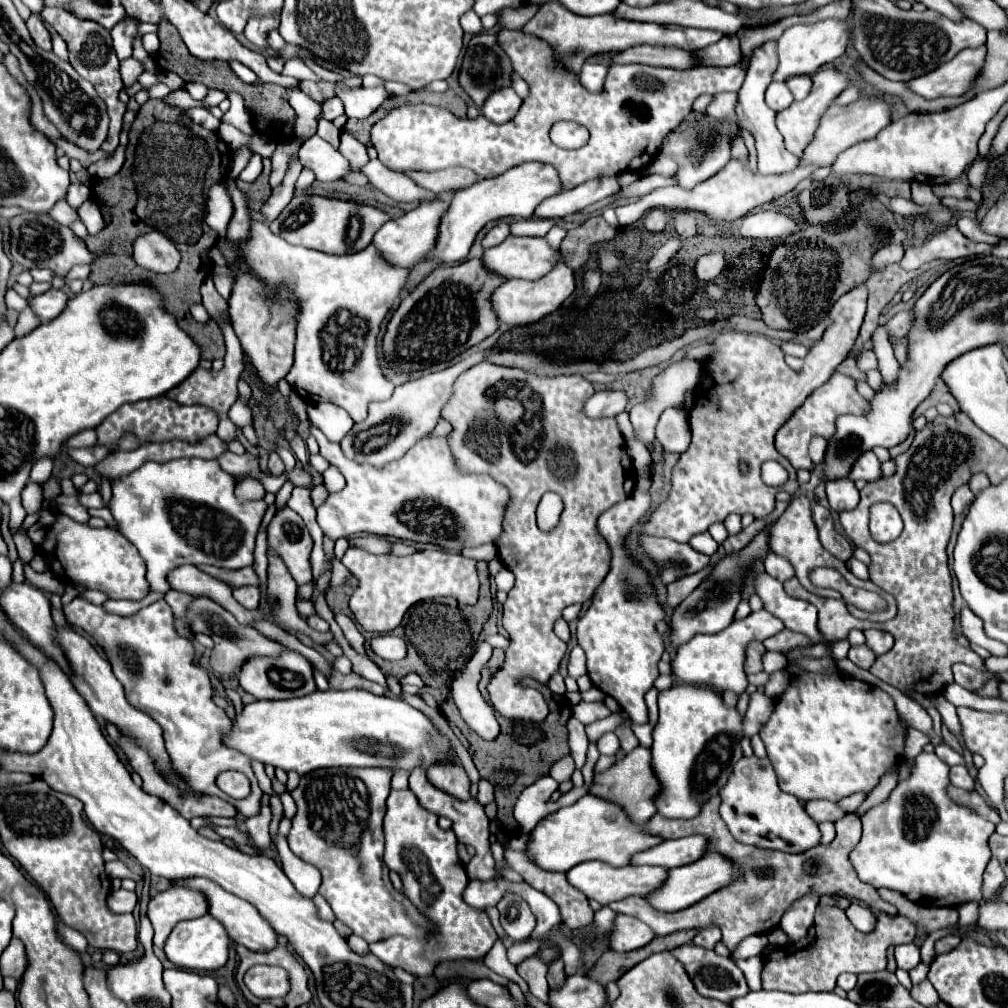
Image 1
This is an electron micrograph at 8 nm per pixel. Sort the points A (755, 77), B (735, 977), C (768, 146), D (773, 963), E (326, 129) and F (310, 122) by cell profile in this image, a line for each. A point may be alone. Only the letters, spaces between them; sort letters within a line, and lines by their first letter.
A C
B
D
E
F

